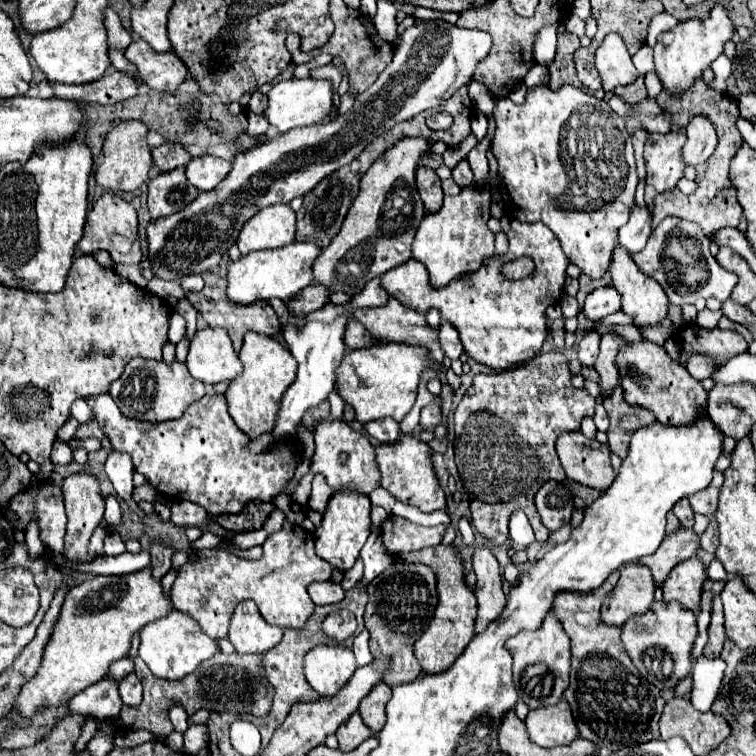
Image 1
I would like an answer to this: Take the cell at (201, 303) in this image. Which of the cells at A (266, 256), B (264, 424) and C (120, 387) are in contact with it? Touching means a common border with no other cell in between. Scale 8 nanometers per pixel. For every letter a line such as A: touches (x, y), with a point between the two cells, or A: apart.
A: touches (237, 302)
B: touches (257, 333)
C: apart

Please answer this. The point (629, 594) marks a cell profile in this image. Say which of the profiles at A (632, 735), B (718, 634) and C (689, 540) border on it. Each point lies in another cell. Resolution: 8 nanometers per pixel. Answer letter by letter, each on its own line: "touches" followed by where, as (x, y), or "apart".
A: touches (602, 605)
B: apart
C: touches (651, 572)

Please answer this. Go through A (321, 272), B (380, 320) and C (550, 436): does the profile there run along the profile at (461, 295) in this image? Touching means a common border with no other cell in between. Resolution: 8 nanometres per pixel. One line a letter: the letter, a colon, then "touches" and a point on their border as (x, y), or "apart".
A: touches (395, 266)
B: touches (406, 305)
C: touches (519, 365)

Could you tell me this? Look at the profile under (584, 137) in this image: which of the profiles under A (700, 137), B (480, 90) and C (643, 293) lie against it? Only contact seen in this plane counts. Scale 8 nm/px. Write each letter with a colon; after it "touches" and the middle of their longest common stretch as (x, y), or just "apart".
A: apart
B: touches (493, 108)
C: touches (610, 258)

